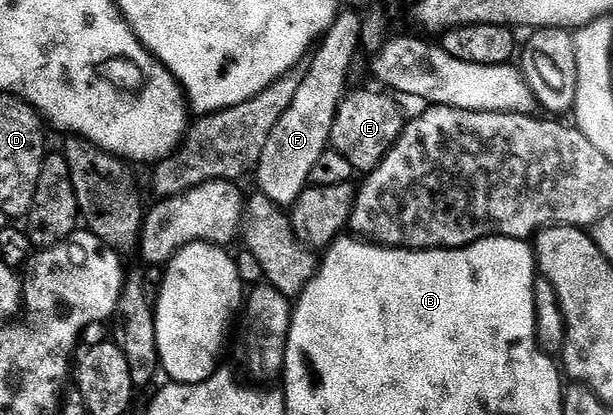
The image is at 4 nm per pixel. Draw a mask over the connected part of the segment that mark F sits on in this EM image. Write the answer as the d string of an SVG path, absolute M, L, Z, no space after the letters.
M335 21L313 54L314 62L311 63L310 70L305 70L296 91L296 99L292 99L288 111L280 115L276 127L272 127L272 135L268 135L268 143L264 143L264 151L256 166L258 189L263 193L259 194L275 207L293 206L302 190L307 188L320 155L330 145L338 106L342 104L347 92L346 81L348 82L350 67L356 57L350 52L350 45L356 45L354 21Z

